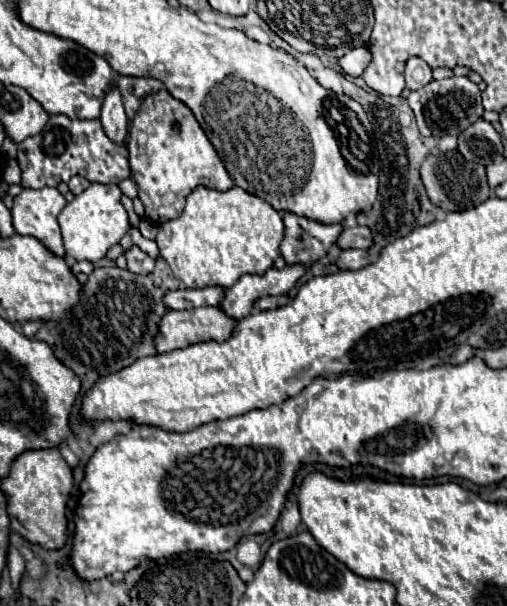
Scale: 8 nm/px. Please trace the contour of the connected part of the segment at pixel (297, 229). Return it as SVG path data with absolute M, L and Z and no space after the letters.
M282 213L286 227L280 253L286 265L310 267L314 261L322 259L328 249L336 243L342 225L324 225L294 213Z

